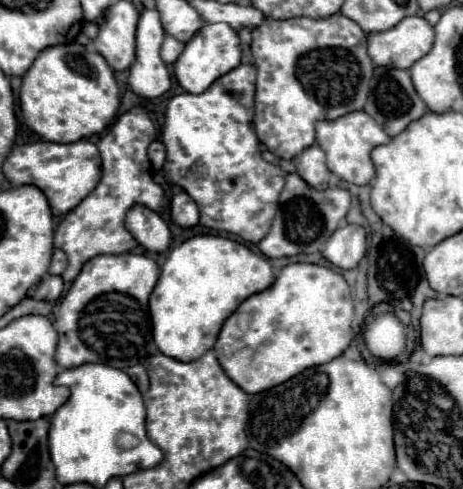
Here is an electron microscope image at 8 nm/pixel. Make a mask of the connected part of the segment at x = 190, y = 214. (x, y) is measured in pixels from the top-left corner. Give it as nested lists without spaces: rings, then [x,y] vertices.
[[[180,192],[172,198],[170,214],[172,214],[172,220],[184,228],[198,224],[198,206],[186,192]]]

